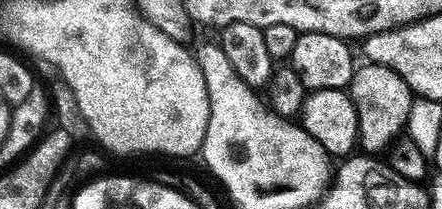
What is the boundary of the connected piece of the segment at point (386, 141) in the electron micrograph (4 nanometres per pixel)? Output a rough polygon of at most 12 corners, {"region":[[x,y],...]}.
{"region":[[385,65],[356,66],[349,94],[358,146],[387,151],[413,92]]}

